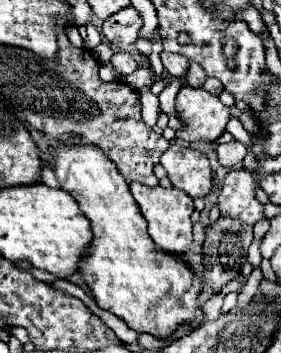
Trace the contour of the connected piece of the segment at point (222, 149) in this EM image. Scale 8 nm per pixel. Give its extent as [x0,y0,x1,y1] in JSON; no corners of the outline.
[217,140,245,170]

